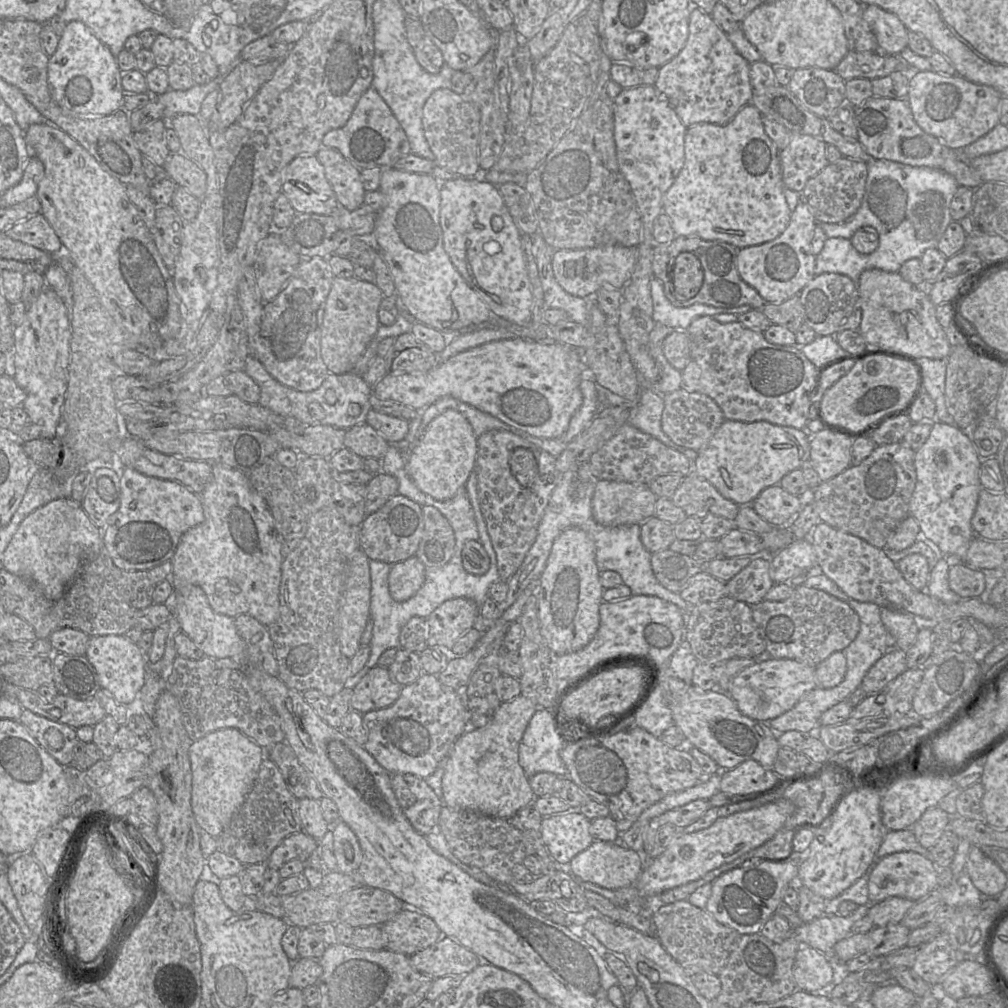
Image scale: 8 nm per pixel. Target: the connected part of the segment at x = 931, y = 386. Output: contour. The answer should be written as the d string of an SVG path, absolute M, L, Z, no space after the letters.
M915 358L918 362L921 395L927 392L935 403L935 418L948 425L957 425L945 405L946 359Z

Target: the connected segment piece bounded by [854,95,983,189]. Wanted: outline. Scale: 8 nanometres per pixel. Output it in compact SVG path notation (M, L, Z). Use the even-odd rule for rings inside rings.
M873 95L861 105L855 106L854 115L858 141L873 159L886 159L910 166L943 170L952 175L959 186L971 189L976 189L983 183L979 174L963 158L960 150L946 146L916 123L907 98L884 98Z

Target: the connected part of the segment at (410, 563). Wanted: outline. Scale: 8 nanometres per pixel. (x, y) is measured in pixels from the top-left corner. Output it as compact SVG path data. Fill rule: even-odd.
M415 555L392 565L388 575L388 589L392 599L404 602L413 597L425 581L425 569Z

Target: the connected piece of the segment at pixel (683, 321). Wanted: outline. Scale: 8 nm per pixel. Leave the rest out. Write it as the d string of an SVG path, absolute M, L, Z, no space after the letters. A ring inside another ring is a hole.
M654 277L650 281L650 291L653 301L653 320L656 324L662 324L674 330L687 331L691 322L700 316L713 317L718 314L743 315L753 309L749 305L737 308L716 308L700 303L689 307L675 307L666 298L663 283Z

